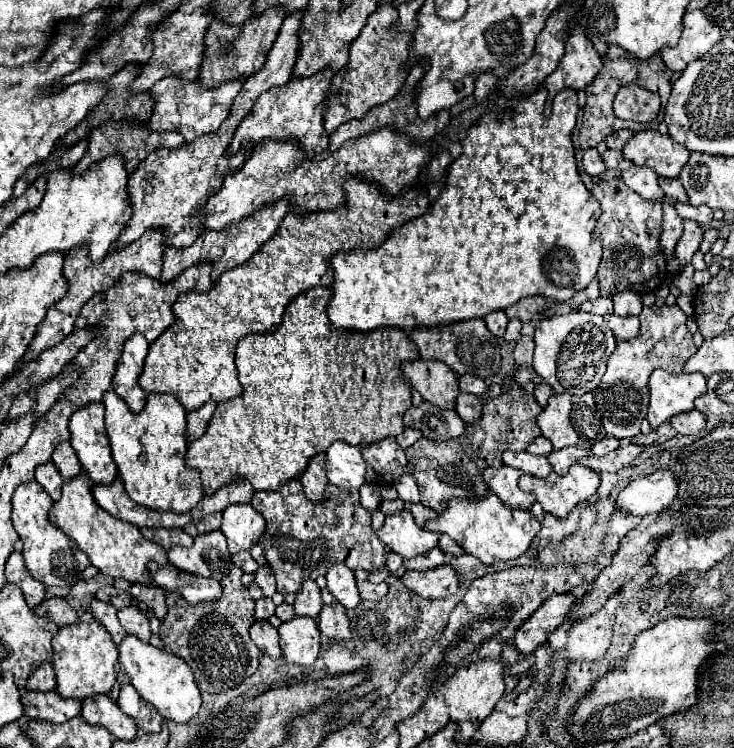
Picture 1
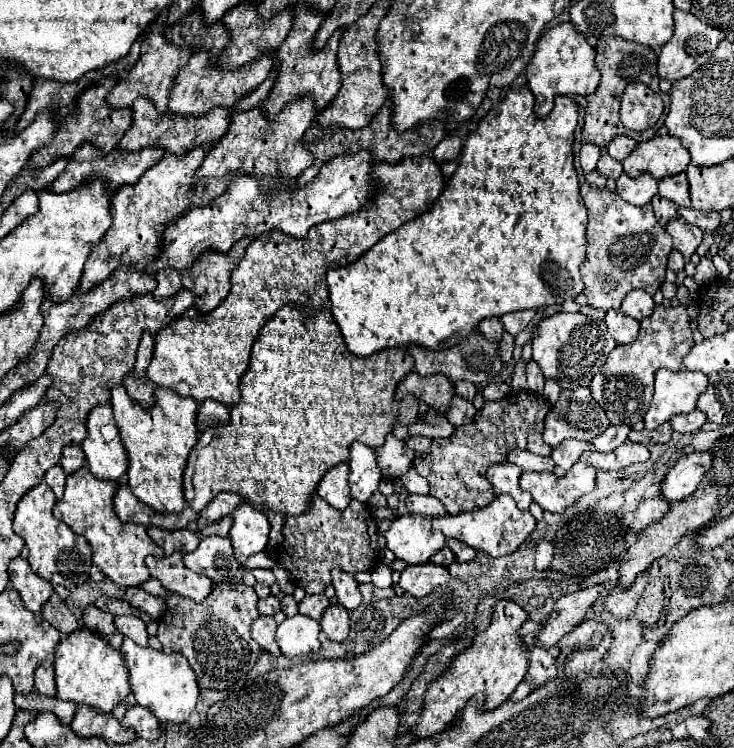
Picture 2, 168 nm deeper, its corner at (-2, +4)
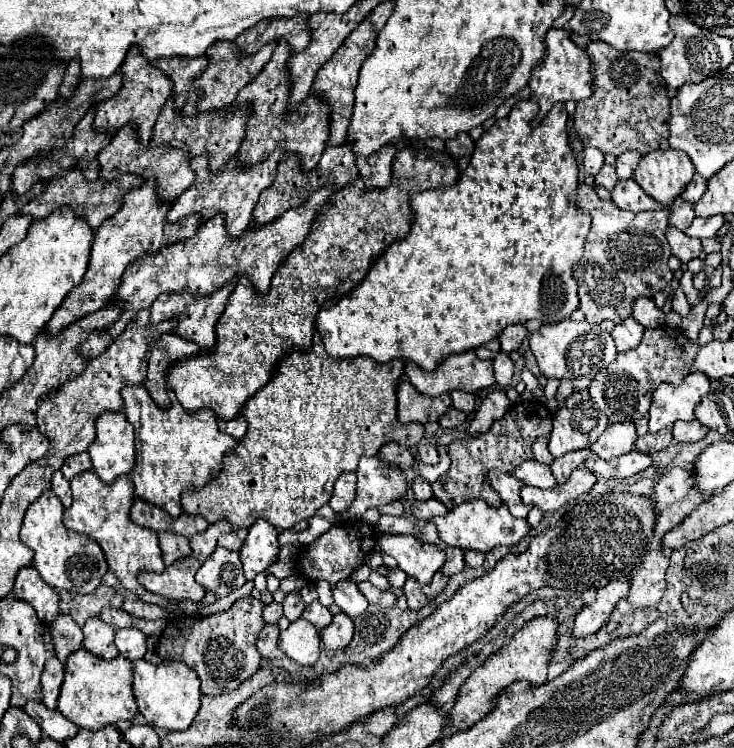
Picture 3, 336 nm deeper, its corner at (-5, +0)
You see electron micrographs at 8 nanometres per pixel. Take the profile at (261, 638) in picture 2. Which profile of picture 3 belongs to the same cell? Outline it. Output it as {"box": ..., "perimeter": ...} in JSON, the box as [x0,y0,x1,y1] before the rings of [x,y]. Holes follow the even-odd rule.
{"box":[256,625,284,659],"perimeter":[[[264,625],[262,627],[258,641],[256,641],[256,647],[264,659],[284,657],[284,653],[278,649],[278,633],[280,633],[278,625]]]}

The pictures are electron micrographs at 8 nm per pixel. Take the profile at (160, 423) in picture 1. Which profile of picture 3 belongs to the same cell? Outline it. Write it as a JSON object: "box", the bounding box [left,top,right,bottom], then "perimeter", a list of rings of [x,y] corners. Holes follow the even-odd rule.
{"box":[122,385,236,517],"perimeter":[[[132,385],[132,387],[122,389],[122,399],[124,399],[124,415],[132,423],[134,435],[136,435],[136,465],[130,473],[130,477],[134,481],[136,495],[142,501],[148,501],[150,505],[156,505],[156,507],[168,511],[172,517],[178,517],[180,515],[180,495],[182,495],[182,491],[202,487],[216,471],[220,471],[222,455],[236,445],[236,439],[224,435],[218,429],[216,415],[210,409],[202,409],[198,413],[188,413],[180,405],[180,401],[174,397],[172,407],[162,411],[154,405],[154,401],[150,399],[148,391],[142,385]]]}

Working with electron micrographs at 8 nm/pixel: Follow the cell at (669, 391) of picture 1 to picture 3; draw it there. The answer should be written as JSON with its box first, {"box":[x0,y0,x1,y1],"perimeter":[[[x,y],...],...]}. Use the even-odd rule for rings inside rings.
{"box":[650,373,710,433],"perimeter":[[[690,373],[680,385],[662,383],[650,405],[650,433],[662,431],[664,427],[674,425],[676,421],[692,421],[694,407],[708,393],[710,379],[704,373]]]}

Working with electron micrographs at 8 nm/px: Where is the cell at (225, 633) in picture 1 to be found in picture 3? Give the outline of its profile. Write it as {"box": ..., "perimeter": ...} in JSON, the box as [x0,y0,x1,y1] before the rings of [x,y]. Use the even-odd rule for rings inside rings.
{"box":[156,597,264,695],"perimeter":[[[254,597],[238,599],[230,609],[214,613],[210,617],[176,617],[168,621],[156,653],[162,661],[184,661],[194,669],[202,681],[204,695],[222,695],[240,687],[260,667],[260,653],[256,649],[256,637],[264,627],[262,619],[264,603]]]}

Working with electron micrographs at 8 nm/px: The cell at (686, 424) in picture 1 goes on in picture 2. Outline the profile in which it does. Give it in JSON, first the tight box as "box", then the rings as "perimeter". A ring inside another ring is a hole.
{"box":[669,409,707,433],"perimeter":[[[695,409],[693,413],[687,413],[687,415],[675,415],[669,423],[671,423],[673,431],[677,431],[677,433],[695,433],[703,427],[705,421],[707,421],[705,413]]]}

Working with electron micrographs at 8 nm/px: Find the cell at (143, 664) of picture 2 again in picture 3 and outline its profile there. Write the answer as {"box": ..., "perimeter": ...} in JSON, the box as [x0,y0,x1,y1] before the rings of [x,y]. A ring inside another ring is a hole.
{"box":[132,659,202,731],"perimeter":[[[138,659],[132,661],[132,667],[132,689],[138,709],[144,715],[146,723],[150,723],[152,727],[166,727],[170,731],[186,731],[200,709],[202,693],[196,671],[192,671],[188,665],[180,661],[152,665],[144,659]]]}

